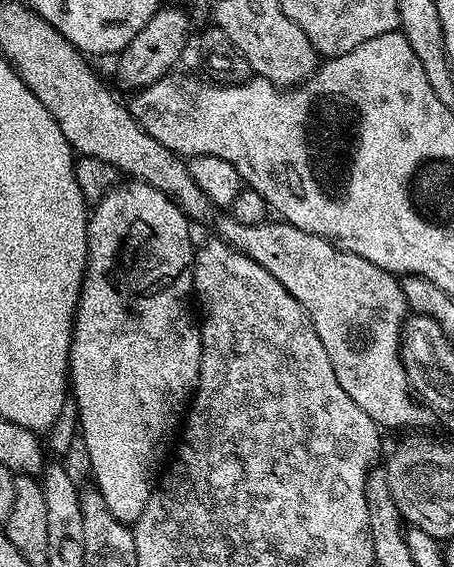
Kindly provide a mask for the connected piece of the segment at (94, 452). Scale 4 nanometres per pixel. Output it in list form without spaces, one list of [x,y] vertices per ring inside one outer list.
[[[126,180],[126,183],[124,182],[109,190],[93,207],[88,218],[86,275],[82,281],[82,291],[78,297],[78,311],[74,313],[74,335],[70,345],[68,386],[72,391],[72,402],[76,407],[78,416],[80,442],[86,445],[86,454],[90,457],[90,470],[94,473],[95,480],[93,483],[101,491],[108,510],[121,522],[133,524],[137,522],[140,512],[144,512],[144,504],[148,504],[148,500],[152,496],[155,485],[160,478],[160,471],[171,453],[172,443],[183,425],[184,415],[187,413],[194,392],[198,388],[200,360],[202,359],[202,331],[196,321],[196,314],[194,318],[193,312],[190,311],[190,302],[192,306],[191,294],[194,288],[194,256],[196,253],[196,242],[190,239],[191,219],[186,217],[185,212],[167,194],[150,186],[149,183],[137,180]]]

